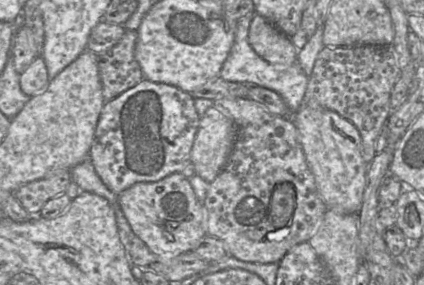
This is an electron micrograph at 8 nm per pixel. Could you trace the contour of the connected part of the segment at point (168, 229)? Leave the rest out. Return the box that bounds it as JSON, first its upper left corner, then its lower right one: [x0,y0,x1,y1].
[118,173,207,258]

